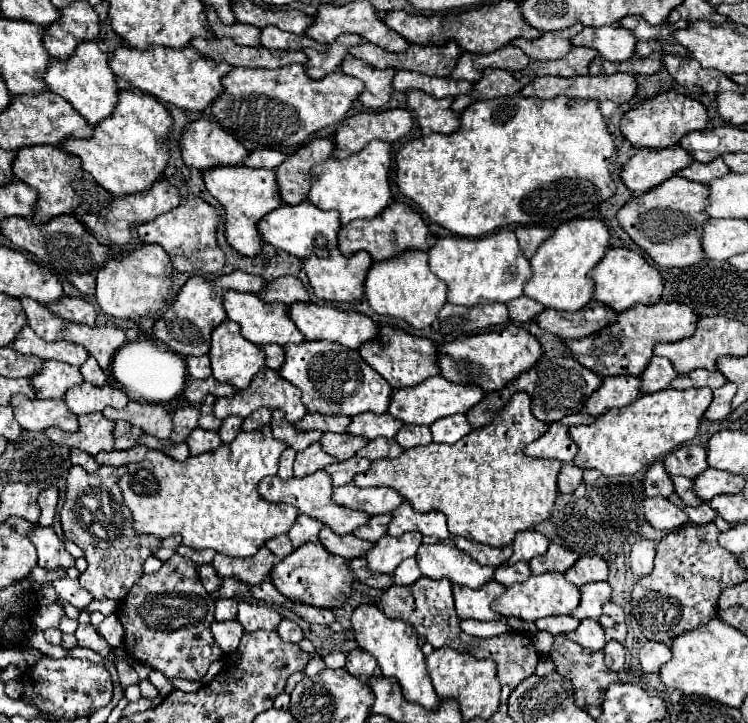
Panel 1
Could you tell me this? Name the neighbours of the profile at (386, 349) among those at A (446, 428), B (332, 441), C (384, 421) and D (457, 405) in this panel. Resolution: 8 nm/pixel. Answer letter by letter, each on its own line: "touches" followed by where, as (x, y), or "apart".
A: apart
B: apart
C: apart
D: touches (416, 384)

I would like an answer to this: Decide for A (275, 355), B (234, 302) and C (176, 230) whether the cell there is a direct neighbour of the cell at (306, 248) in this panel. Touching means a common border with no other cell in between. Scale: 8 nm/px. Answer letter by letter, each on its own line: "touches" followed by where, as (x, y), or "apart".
A: apart
B: apart
C: apart

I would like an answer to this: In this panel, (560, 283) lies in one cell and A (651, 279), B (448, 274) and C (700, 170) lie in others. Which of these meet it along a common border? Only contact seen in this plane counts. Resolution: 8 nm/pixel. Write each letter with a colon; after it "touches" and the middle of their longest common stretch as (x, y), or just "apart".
A: touches (592, 270)
B: touches (529, 277)
C: apart

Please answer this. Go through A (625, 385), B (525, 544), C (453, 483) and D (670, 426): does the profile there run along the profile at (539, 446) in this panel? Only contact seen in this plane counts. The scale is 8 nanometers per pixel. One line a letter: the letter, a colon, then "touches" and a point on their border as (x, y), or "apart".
A: touches (588, 414)
B: apart
C: touches (540, 457)
D: touches (573, 440)

